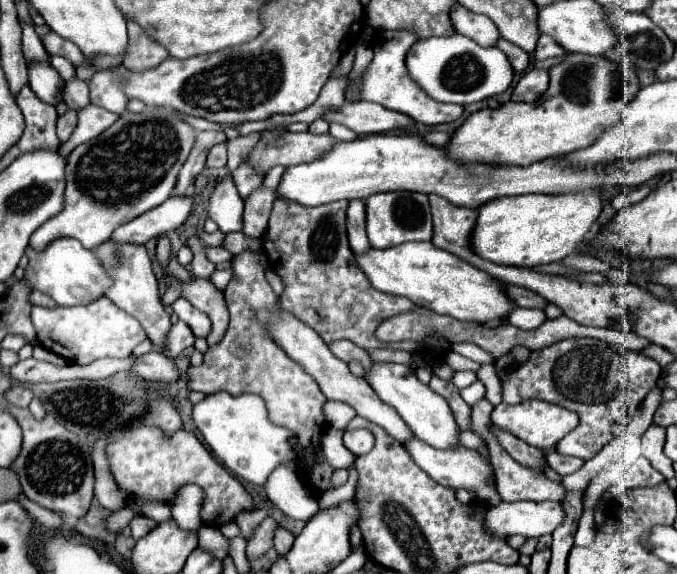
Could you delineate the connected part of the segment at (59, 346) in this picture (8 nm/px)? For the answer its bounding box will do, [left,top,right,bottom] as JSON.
[32,297,146,365]

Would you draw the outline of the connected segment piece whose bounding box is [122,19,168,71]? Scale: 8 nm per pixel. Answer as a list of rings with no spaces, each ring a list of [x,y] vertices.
[[[126,19],[126,21],[128,21],[130,45],[122,65],[126,65],[132,71],[144,71],[162,63],[168,57],[168,51],[160,43],[154,43],[154,39],[148,39],[146,31],[142,31],[138,23],[134,23],[132,19]]]

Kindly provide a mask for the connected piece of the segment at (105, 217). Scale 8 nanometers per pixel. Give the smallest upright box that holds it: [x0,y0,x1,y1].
[32,109,194,251]

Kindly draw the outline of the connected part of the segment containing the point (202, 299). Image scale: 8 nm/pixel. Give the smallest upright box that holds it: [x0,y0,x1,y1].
[182,279,228,345]

